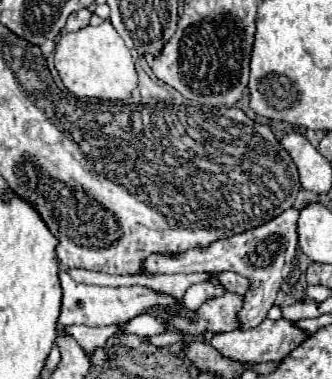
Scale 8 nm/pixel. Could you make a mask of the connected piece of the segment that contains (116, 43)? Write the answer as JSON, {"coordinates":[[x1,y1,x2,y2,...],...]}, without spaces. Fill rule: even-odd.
{"coordinates":[[110,20,100,26,86,26,76,32,64,32,58,40,54,66,64,86,76,98,100,98,100,100,126,100,138,86,138,74,130,50,122,36,112,28]]}

